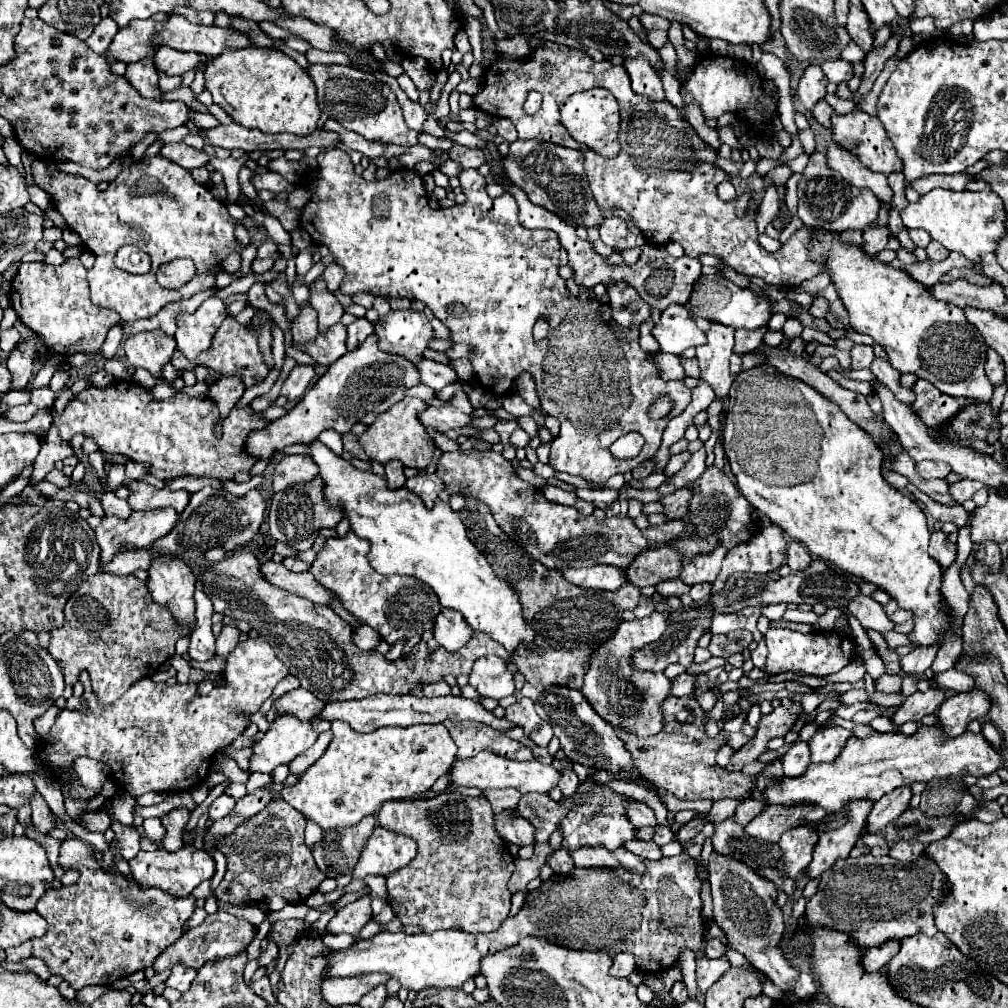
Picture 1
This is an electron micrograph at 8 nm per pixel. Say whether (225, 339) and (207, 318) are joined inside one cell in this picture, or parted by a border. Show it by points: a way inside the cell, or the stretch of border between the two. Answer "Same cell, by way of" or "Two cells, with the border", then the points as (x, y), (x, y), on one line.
Two cells, with the border (177, 349), (191, 362), (197, 361), (204, 352), (209, 351), (215, 333), (222, 325), (222, 322), (229, 316)

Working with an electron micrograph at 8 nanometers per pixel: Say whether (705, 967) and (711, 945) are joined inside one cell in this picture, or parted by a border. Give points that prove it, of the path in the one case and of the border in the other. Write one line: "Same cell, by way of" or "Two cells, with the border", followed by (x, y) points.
Two cells, with the border (703, 955), (706, 955), (708, 958), (713, 959), (724, 957)

